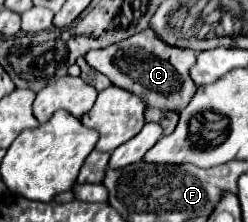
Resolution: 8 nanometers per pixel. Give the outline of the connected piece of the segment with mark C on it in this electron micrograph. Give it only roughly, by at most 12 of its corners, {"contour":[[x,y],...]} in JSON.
{"contour":[[150,34],[84,58],[148,106],[180,112],[196,86],[196,52]]}

